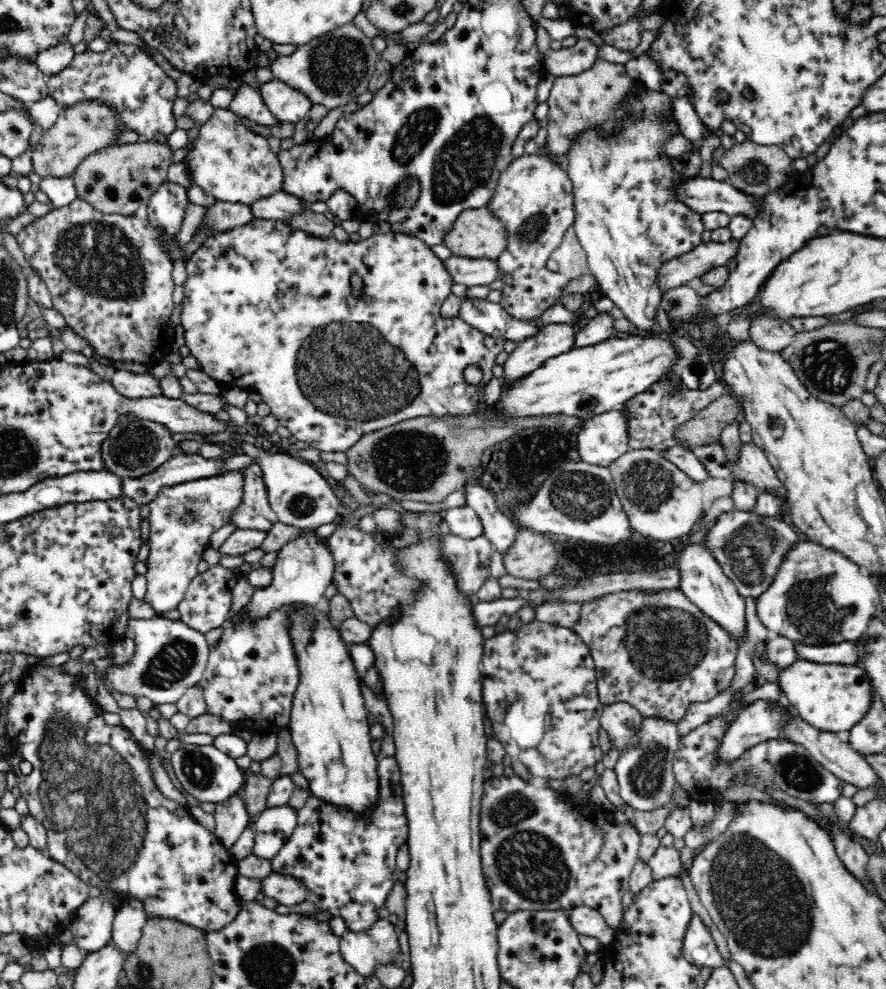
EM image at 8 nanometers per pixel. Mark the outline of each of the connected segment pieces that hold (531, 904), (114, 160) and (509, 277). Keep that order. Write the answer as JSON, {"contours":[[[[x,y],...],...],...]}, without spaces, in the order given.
{"contours":[[[[516,774],[489,777],[483,783],[483,789],[479,851],[493,909],[509,913],[540,909],[571,911],[584,905],[596,909],[612,929],[619,927],[622,896],[639,856],[641,840],[632,811],[626,812],[629,821],[620,825],[618,821],[610,821],[598,804],[577,802],[551,787],[536,788]]],[[[146,140],[102,148],[86,156],[72,174],[78,198],[106,214],[140,213],[151,199],[152,193],[167,179],[168,168],[172,164],[172,153],[168,143]]],[[[524,154],[515,158],[506,170],[500,174],[494,188],[494,194],[487,203],[492,215],[504,223],[508,231],[508,247],[496,260],[500,267],[500,278],[503,280],[500,304],[508,314],[522,321],[530,322],[540,318],[550,306],[558,302],[563,294],[563,288],[568,284],[569,278],[558,272],[548,270],[545,266],[552,252],[560,246],[562,237],[575,221],[575,208],[573,201],[573,184],[564,167],[555,163],[543,154]]]]}

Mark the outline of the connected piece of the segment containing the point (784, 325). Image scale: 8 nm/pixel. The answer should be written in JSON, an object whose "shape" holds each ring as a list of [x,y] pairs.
{"shape":[[[758,316],[752,319],[749,328],[749,338],[762,350],[781,352],[792,344],[796,330],[790,321],[771,316]]]}

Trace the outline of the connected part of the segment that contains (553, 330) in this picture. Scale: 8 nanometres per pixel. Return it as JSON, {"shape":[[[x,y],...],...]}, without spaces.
{"shape":[[[550,323],[540,328],[534,336],[518,342],[503,364],[503,384],[508,386],[508,384],[512,384],[512,382],[516,382],[516,380],[520,380],[520,378],[528,376],[528,373],[540,368],[546,360],[568,352],[574,346],[575,332],[576,329],[572,324]]]}

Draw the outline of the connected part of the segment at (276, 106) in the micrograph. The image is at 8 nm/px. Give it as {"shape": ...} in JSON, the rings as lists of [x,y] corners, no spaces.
{"shape":[[[272,79],[259,86],[261,97],[269,112],[279,123],[294,123],[305,118],[313,103],[306,94],[280,79]]]}

